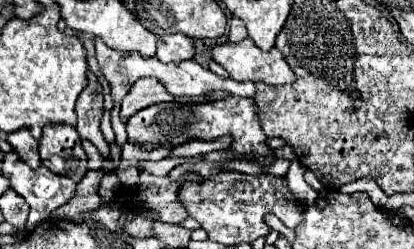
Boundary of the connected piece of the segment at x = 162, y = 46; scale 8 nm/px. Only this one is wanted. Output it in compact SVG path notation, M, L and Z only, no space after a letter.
M165 34L157 38L157 52L155 56L163 62L179 62L193 58L195 48L193 40L183 36L183 34Z

